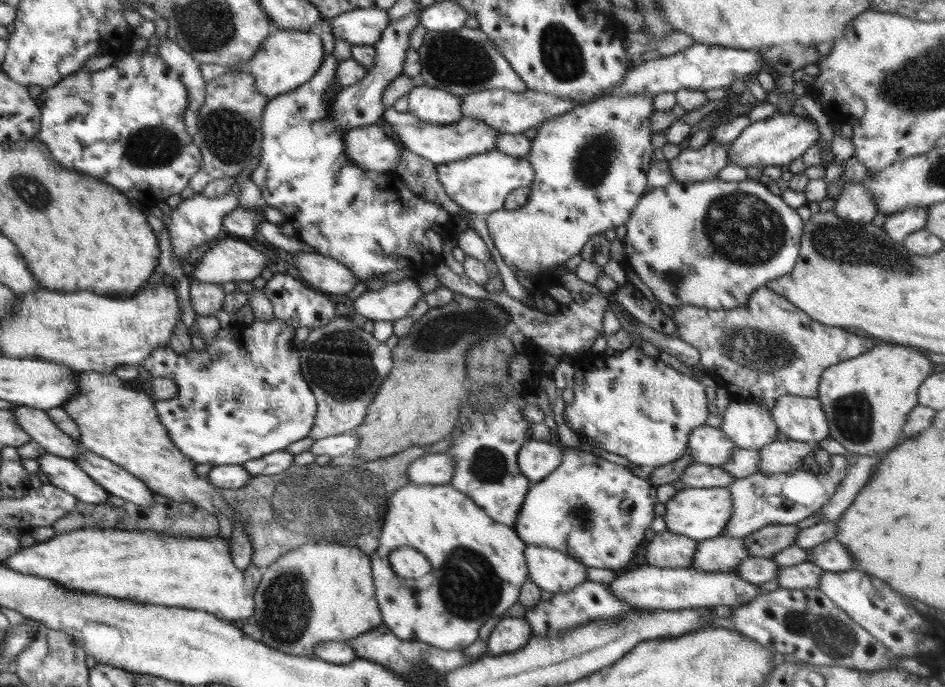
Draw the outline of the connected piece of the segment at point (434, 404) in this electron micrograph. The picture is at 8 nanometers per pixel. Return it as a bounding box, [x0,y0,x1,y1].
[350,292,512,460]

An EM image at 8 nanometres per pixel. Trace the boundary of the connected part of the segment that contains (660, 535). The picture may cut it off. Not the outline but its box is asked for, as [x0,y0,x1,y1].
[646,531,699,568]

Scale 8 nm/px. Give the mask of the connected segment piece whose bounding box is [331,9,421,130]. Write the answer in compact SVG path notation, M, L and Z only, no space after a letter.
M418 9L400 20L390 22L384 29L380 40L373 45L376 51L374 66L367 71L367 75L361 78L360 82L342 89L333 100L331 117L336 126L349 130L379 121L382 113L386 110L382 100L384 89L391 80L403 74L405 54L410 48L409 34L412 29L415 29L415 26L420 25L420 13L421 9Z

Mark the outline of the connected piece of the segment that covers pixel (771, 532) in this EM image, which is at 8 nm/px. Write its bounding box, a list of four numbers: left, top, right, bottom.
[743,525,801,558]

